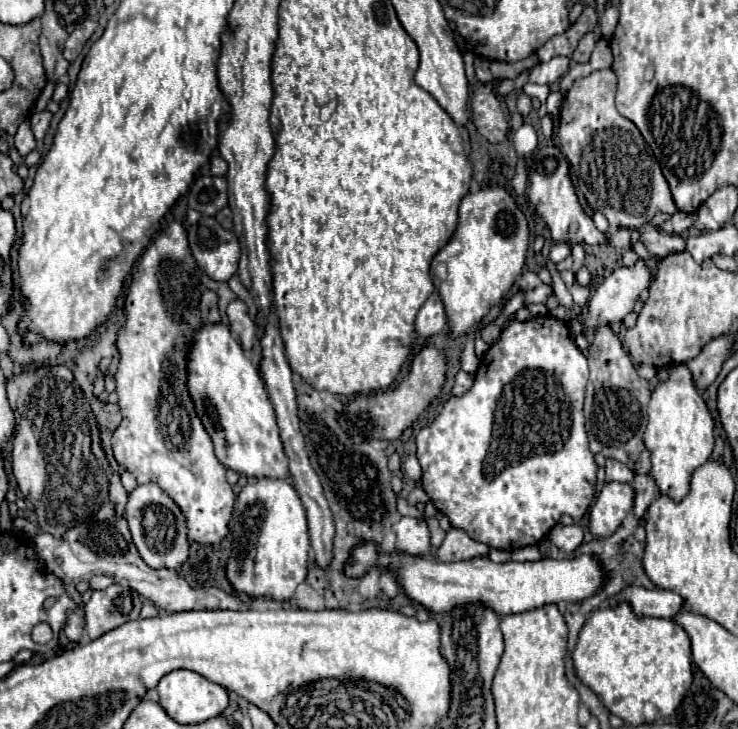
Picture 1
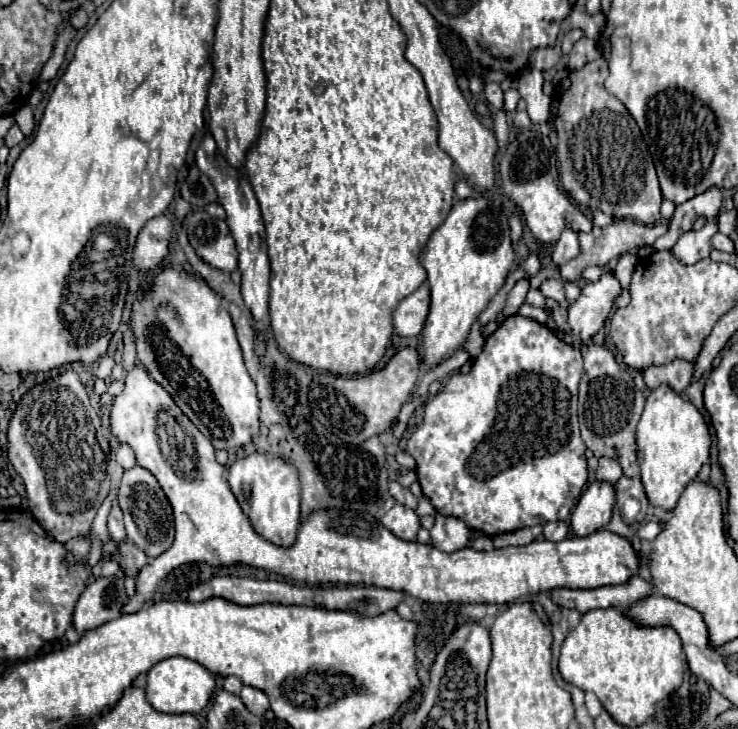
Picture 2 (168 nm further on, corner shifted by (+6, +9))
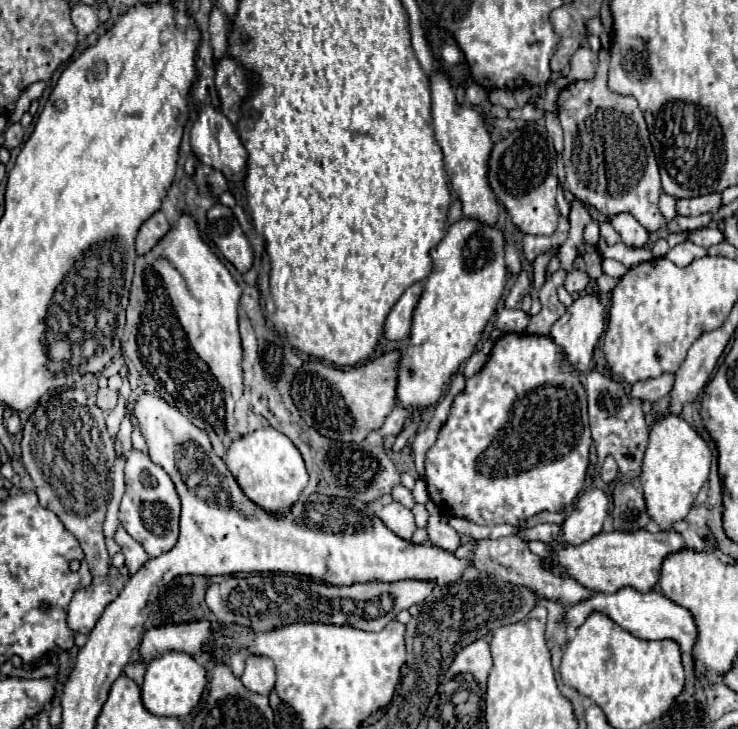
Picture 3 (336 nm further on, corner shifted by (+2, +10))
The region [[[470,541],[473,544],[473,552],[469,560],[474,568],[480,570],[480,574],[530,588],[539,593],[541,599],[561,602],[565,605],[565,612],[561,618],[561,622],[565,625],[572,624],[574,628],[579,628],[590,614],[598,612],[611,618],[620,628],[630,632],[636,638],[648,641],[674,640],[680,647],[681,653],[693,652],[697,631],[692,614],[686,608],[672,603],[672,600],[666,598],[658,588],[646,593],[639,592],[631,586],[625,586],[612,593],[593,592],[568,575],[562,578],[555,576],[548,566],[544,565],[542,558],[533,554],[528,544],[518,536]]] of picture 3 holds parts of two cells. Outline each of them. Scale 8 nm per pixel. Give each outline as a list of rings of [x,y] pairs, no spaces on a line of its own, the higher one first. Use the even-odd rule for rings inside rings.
[[[510,535],[496,539],[471,539],[473,544],[473,552],[469,560],[474,568],[480,570],[480,574],[490,575],[492,577],[501,578],[502,581],[511,582],[519,586],[530,588],[539,593],[541,599],[561,602],[562,605],[572,606],[582,600],[586,600],[592,596],[593,591],[582,586],[578,581],[573,580],[570,576],[555,576],[548,566],[545,566],[542,558],[533,554],[527,543],[518,538],[518,536]]]
[[[625,586],[625,588],[620,588],[620,590],[612,593],[593,592],[592,596],[586,600],[565,607],[561,622],[579,628],[593,612],[608,616],[620,628],[630,632],[636,638],[648,641],[674,640],[680,647],[681,653],[693,652],[697,631],[692,614],[686,608],[672,603],[672,600],[666,598],[658,588],[646,593],[639,592],[631,586]]]

